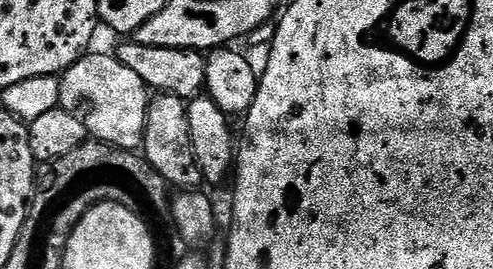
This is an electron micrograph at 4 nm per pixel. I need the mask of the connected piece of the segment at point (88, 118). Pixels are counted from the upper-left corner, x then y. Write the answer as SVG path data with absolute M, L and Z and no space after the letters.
M93 53L83 55L72 68L61 74L58 104L84 123L93 140L103 141L116 149L137 150L142 144L151 90L147 89L144 79L124 67L117 56Z

